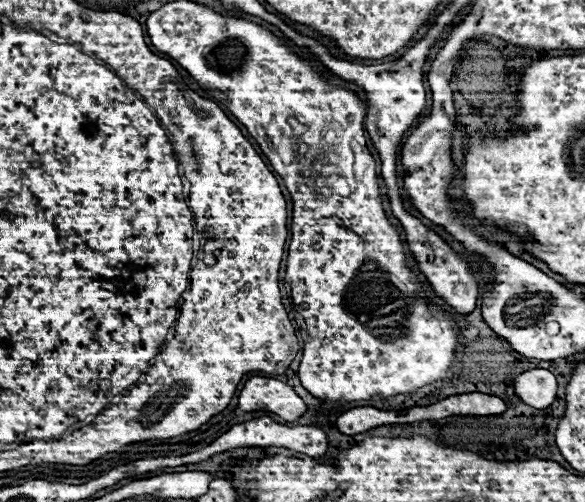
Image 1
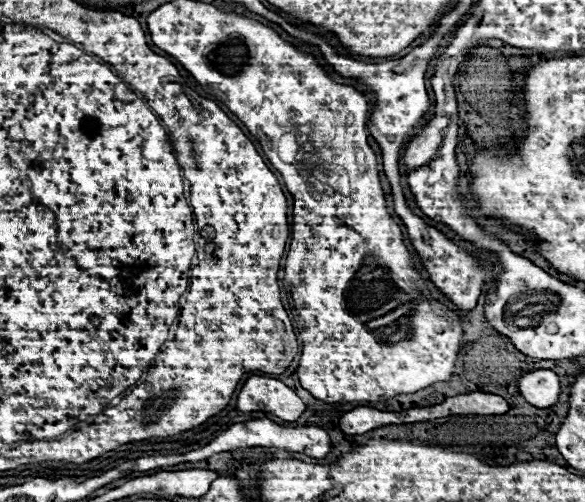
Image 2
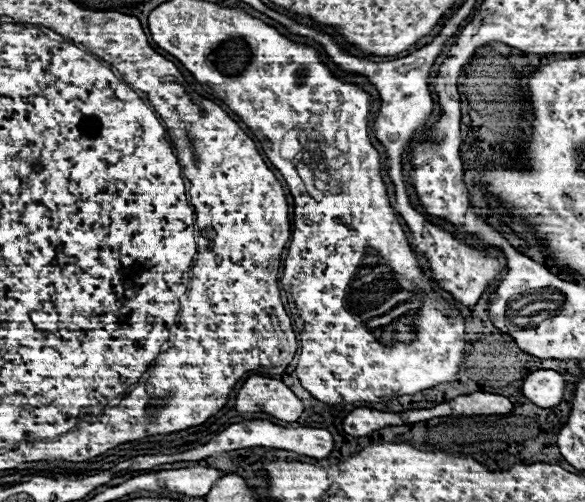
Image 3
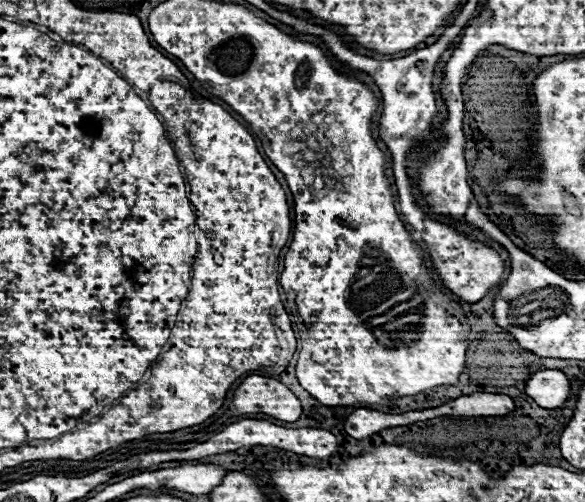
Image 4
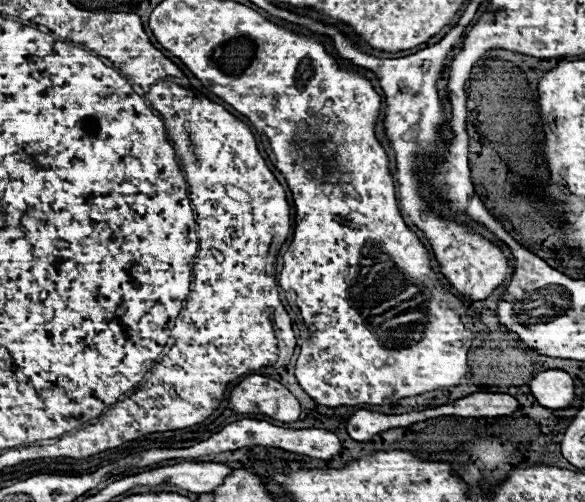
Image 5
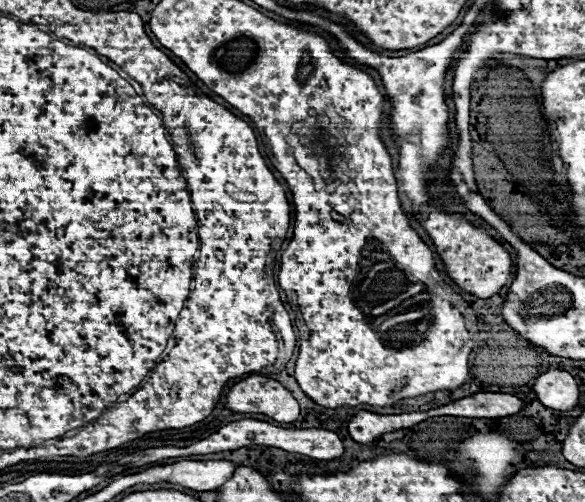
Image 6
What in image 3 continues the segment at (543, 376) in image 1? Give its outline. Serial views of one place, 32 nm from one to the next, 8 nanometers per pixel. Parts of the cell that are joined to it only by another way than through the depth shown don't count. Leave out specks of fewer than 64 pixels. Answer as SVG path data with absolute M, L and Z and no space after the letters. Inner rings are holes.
M536 370L524 378L522 392L540 408L554 408L564 400L566 382L556 370Z

